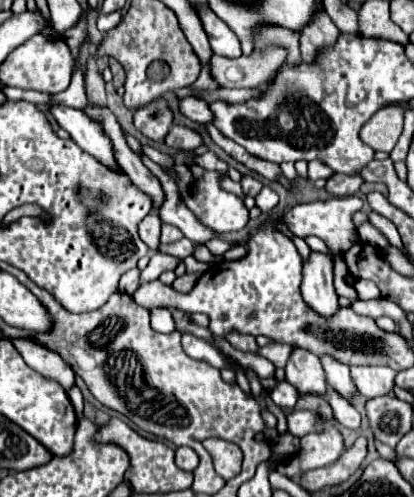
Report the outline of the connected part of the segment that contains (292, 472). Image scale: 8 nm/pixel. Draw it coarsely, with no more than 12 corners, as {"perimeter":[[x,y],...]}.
{"perimeter":[[324,419],[320,433],[304,435],[300,451],[282,467],[290,479],[336,463],[344,451],[338,427]]}

